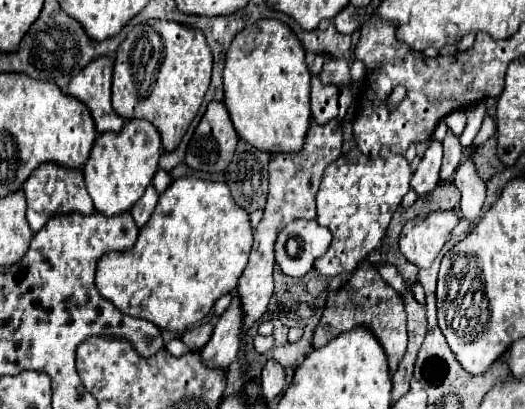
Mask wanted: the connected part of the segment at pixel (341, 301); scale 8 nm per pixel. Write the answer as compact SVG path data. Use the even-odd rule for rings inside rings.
M362 261L358 265L358 269L354 271L352 279L346 285L342 285L338 291L330 291L322 319L314 331L312 347L314 349L324 347L334 337L338 337L354 327L368 327L374 333L374 337L378 339L378 343L382 345L382 349L388 357L388 369L390 369L390 373L394 373L406 351L406 341L408 341L404 299L380 277L378 269L368 261Z

